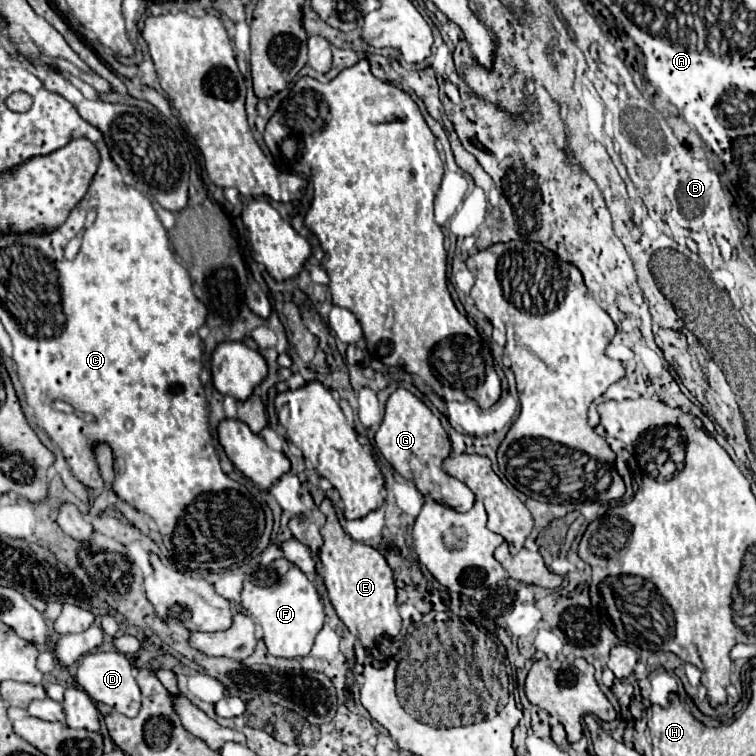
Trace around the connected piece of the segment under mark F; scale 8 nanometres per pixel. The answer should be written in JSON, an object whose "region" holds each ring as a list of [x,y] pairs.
{"region":[[[285,558],[275,560],[269,566],[245,576],[241,604],[249,610],[251,618],[261,628],[267,650],[279,658],[307,656],[325,618],[323,604],[319,600],[315,586],[295,564],[291,564]]]}

